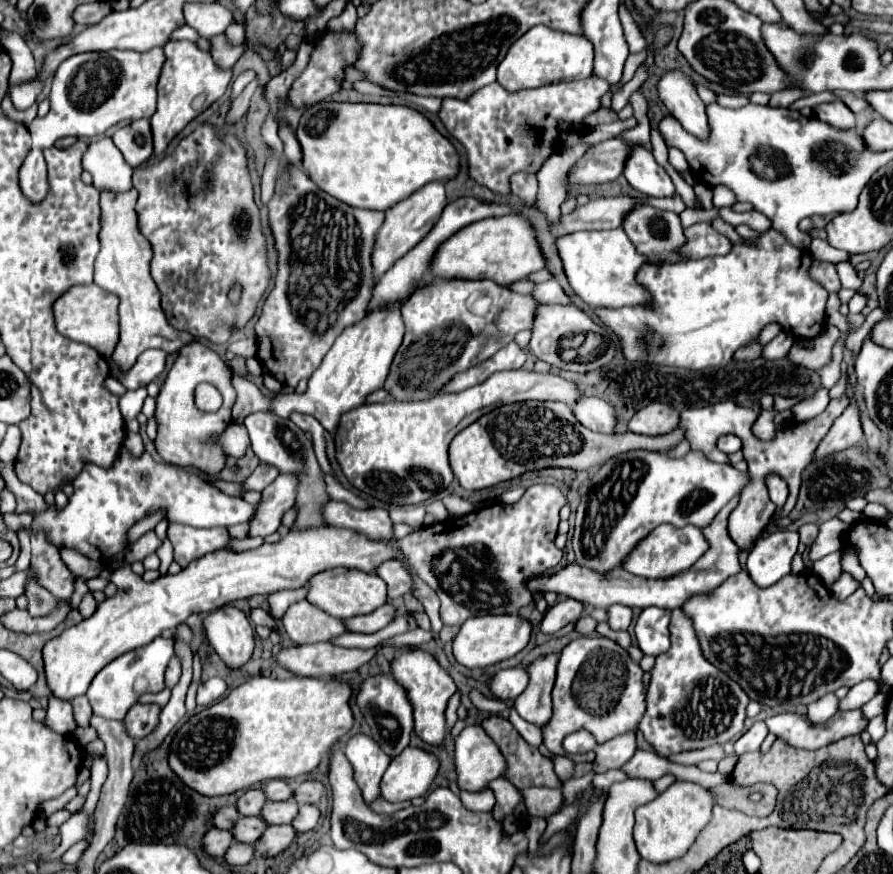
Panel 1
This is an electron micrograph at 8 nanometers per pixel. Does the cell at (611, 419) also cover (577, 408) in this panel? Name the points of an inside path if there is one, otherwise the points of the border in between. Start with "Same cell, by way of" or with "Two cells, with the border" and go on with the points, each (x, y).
Same cell, by way of (594, 411)

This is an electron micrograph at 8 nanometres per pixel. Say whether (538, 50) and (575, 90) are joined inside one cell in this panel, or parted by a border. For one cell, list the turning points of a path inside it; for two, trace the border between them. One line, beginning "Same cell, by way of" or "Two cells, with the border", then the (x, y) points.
Two cells, with the border (496, 82), (500, 83), (501, 87), (504, 87), (507, 91), (517, 92), (555, 83), (588, 79), (594, 74)

